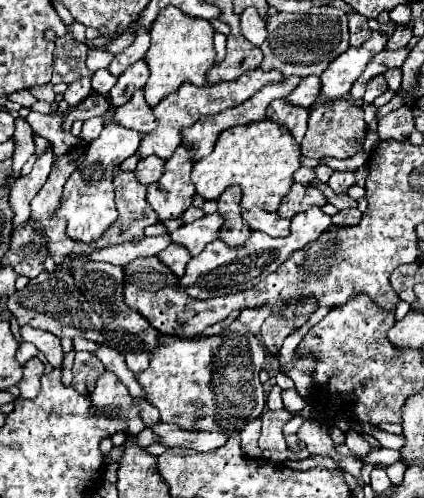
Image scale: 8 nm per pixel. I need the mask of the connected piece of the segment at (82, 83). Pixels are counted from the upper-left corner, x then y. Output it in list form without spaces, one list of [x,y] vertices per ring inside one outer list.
[[[83,77],[83,79],[75,81],[75,83],[71,83],[63,97],[65,97],[65,101],[69,103],[69,107],[73,109],[73,107],[81,105],[81,103],[91,95],[91,91],[93,91],[93,89],[91,89],[91,79],[89,79],[89,77]]]

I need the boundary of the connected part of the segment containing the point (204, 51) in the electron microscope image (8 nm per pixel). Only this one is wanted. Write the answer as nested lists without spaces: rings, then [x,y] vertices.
[[[165,7],[151,27],[151,47],[145,55],[149,65],[149,79],[143,87],[145,101],[155,107],[163,97],[177,91],[179,85],[185,81],[193,85],[207,83],[207,71],[213,67],[215,61],[215,47],[213,47],[215,29],[205,19],[195,19],[181,13],[177,7]]]

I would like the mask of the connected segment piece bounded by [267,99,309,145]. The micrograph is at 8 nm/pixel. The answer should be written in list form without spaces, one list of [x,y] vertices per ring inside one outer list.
[[[279,99],[279,101],[273,101],[267,107],[267,119],[271,119],[277,125],[285,127],[293,135],[295,143],[301,145],[301,139],[305,137],[305,131],[307,131],[307,119],[309,119],[309,111],[307,109],[289,105],[289,103]]]

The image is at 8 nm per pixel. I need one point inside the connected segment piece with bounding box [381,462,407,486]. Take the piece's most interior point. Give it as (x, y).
(395, 472)

